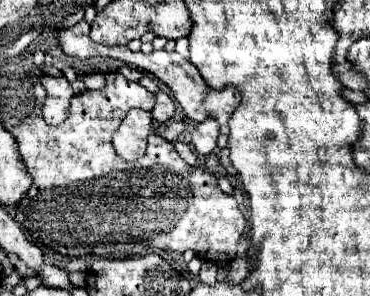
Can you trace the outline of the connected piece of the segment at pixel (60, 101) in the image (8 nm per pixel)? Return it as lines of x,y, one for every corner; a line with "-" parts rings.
42,76
42,86
46,88
46,100
42,106
42,114
46,124
58,126
66,120
70,110
70,98
74,96
74,90
70,88
68,80
64,76

